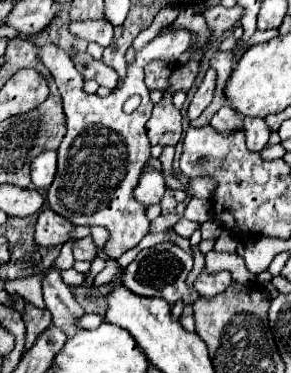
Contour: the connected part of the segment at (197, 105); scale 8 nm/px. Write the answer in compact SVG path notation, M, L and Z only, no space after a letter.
M210 67L208 73L204 75L204 79L202 79L202 83L200 83L200 87L198 87L192 103L190 103L190 107L188 107L188 117L190 117L190 121L196 119L196 117L200 117L200 113L212 103L214 83L216 83L216 71Z

